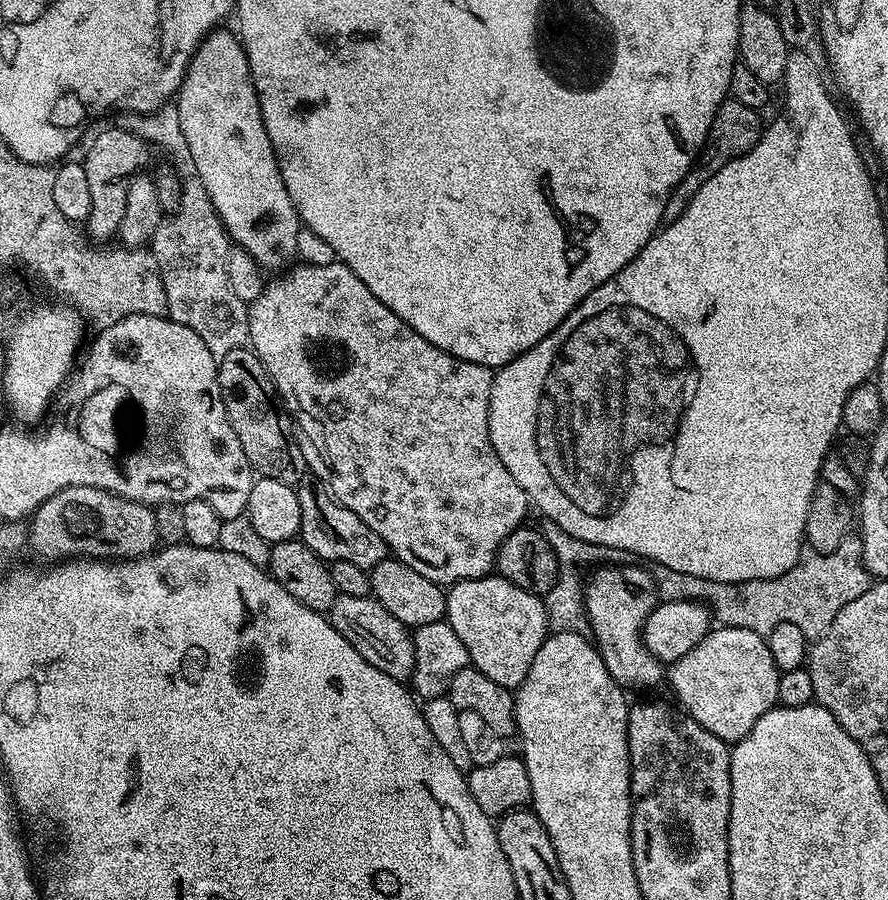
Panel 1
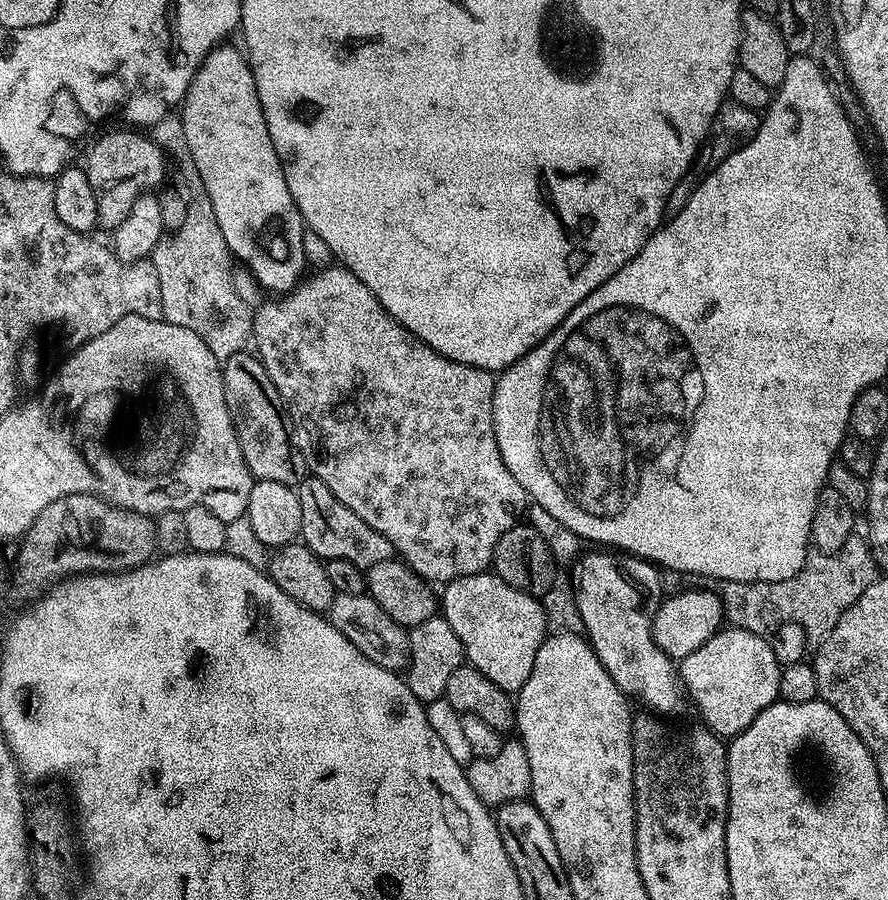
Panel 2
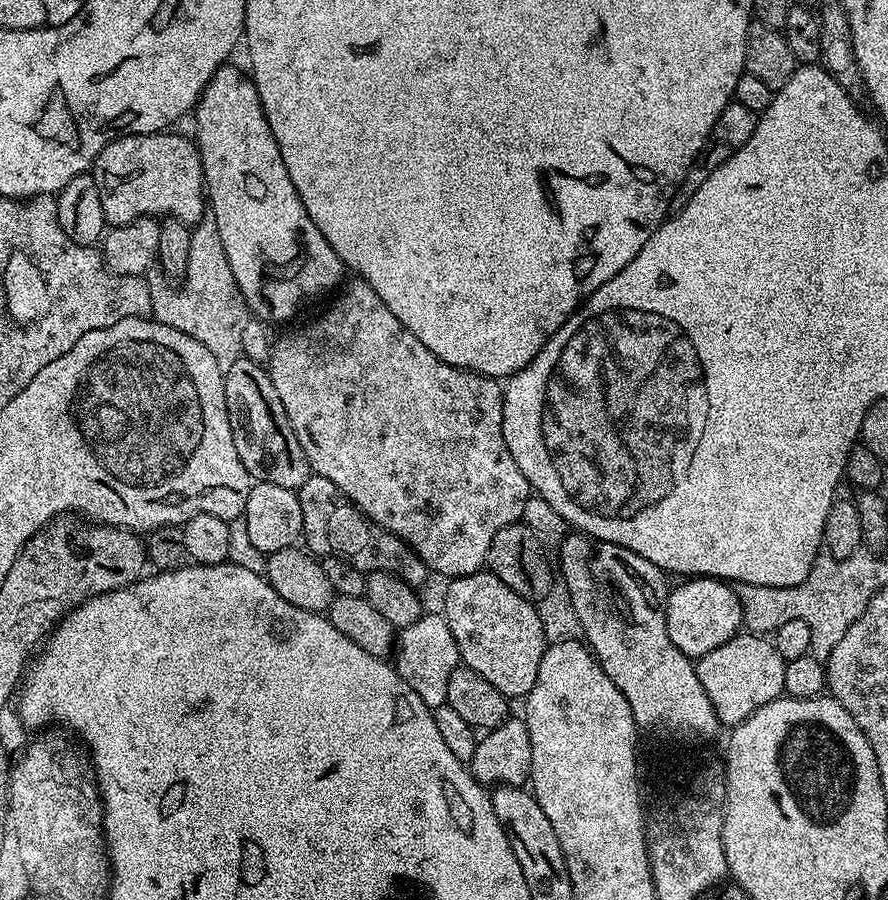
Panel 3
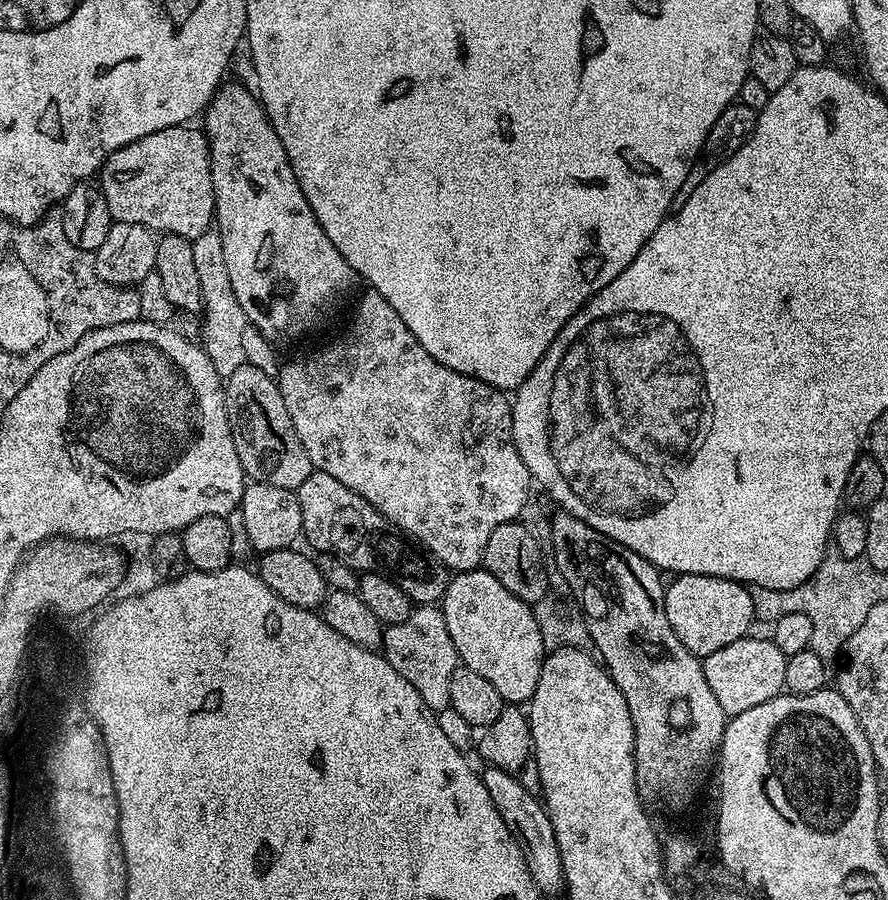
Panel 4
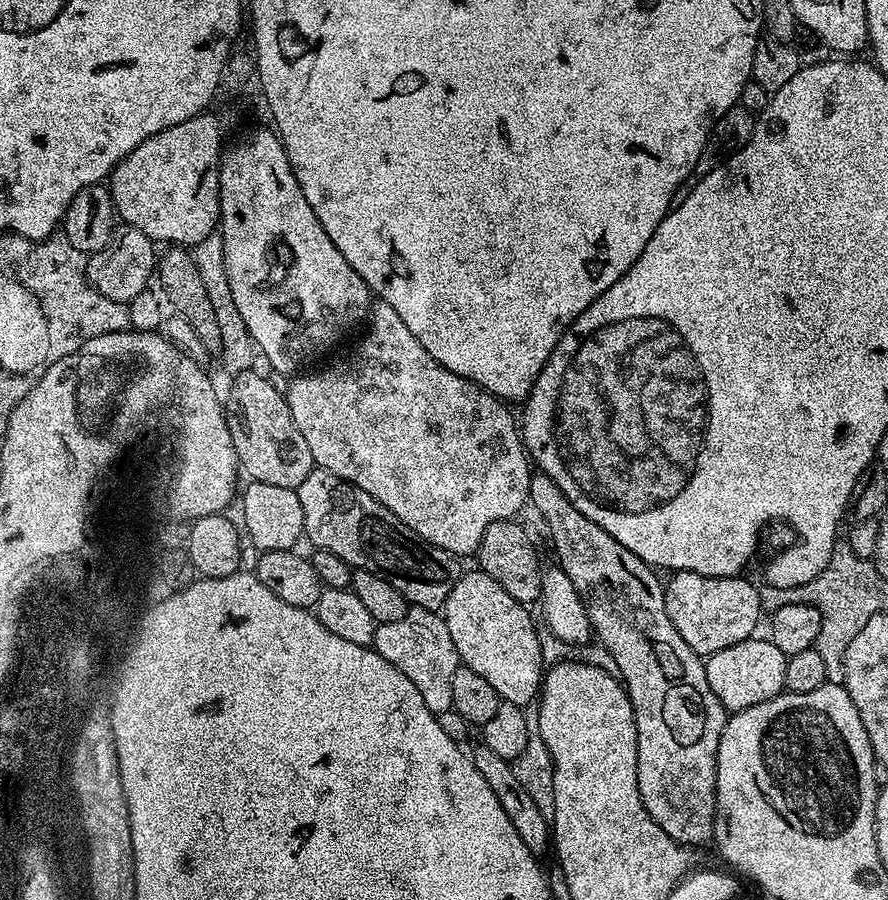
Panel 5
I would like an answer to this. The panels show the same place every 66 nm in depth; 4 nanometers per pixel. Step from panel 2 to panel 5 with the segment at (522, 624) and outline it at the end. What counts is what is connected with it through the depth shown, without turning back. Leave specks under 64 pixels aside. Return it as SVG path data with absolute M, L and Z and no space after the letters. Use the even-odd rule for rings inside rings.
M479 570L465 571L460 580L454 582L454 590L450 590L442 609L461 665L486 678L506 704L528 706L531 700L533 703L540 695L546 671L536 633L538 624L528 612L531 611L510 598L494 578Z

